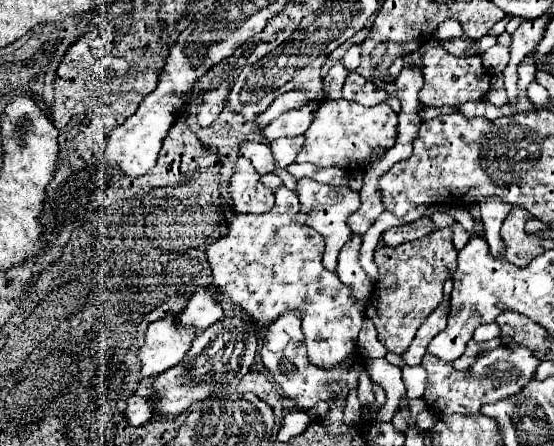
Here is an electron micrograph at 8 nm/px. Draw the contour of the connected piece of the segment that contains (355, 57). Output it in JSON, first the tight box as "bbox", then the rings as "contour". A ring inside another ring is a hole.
{"bbox":[341,44,361,72],"contour":[[[361,44],[351,46],[341,62],[343,62],[343,66],[345,66],[349,72],[355,72],[355,68],[357,68],[359,62],[361,62]]]}

